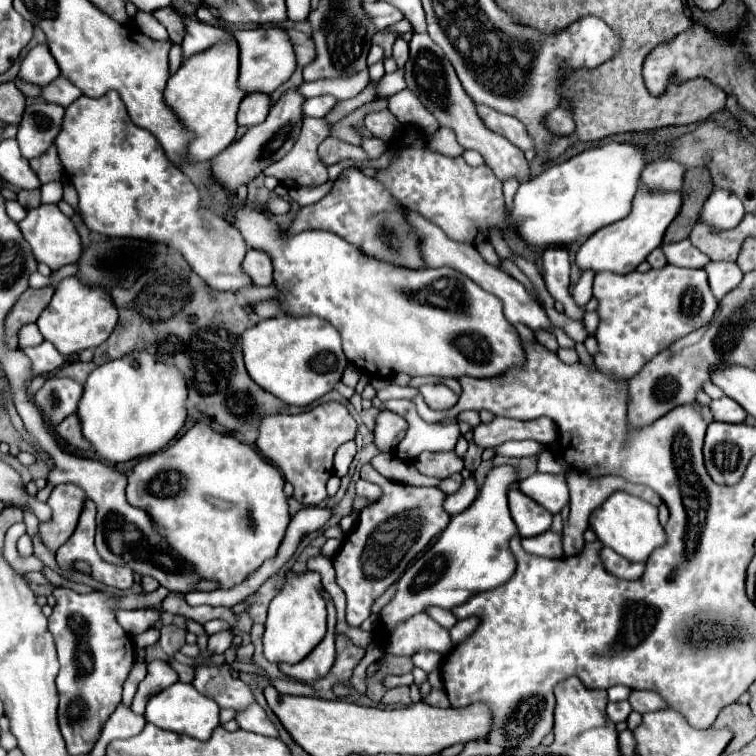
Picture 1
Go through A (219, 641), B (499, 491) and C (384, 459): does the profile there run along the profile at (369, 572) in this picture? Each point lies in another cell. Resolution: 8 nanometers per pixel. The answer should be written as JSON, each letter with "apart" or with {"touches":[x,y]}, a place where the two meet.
{"A":"apart","B":{"touches":[434,539]},"C":{"touches":[398,482]}}

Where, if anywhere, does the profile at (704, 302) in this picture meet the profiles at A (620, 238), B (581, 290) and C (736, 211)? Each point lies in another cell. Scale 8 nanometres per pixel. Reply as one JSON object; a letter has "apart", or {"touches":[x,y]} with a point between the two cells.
{"A":{"touches":[615,273]},"B":{"touches":[592,285]},"C":"apart"}

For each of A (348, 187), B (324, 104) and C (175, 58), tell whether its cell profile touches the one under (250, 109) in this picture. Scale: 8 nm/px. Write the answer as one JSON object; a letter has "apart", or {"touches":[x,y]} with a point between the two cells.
{"A":"apart","B":"apart","C":"apart"}

